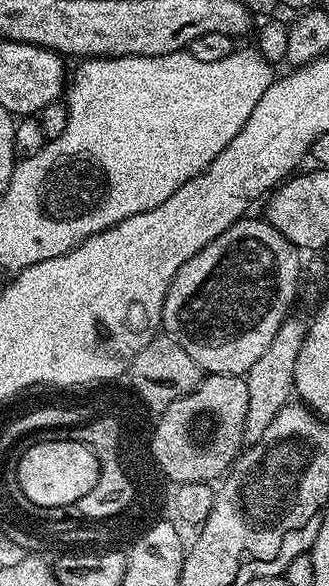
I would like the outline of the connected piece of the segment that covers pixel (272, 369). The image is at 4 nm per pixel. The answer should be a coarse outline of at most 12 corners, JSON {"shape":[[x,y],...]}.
{"shape":[[286,317],[244,376],[246,444],[294,398],[306,320]]}

